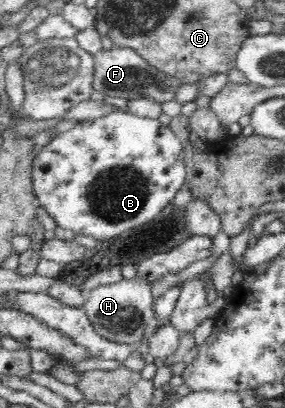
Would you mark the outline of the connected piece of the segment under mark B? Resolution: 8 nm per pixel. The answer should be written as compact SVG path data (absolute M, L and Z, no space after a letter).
M114 109L100 117L76 122L66 133L53 137L34 159L31 175L37 205L47 210L59 227L102 242L154 220L186 183L187 170L182 142L170 126L164 126L158 118L138 117L128 110Z

